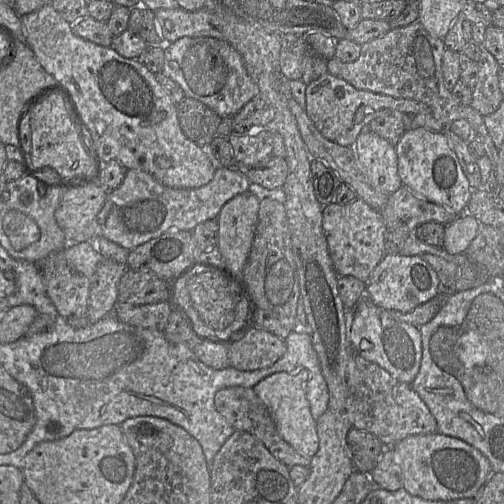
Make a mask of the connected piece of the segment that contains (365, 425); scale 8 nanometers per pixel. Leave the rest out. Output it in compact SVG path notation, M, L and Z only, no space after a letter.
M355 355L349 379L348 413L352 427L375 435L386 447L391 447L406 437L437 432L437 422L426 404L410 385L396 380L375 363Z

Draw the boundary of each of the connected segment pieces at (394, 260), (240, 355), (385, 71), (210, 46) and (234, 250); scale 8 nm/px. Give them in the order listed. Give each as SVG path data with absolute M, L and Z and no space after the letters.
M386 253L366 282L365 296L376 306L388 311L410 312L439 294L439 279L433 269L419 256Z
M254 326L227 346L230 366L241 371L268 368L286 351L284 339Z
M417 20L405 27L393 28L387 33L361 45L359 57L350 63L333 57L327 61L328 73L341 78L358 90L371 91L394 98L410 99L428 105L433 115L443 127L458 119L470 123L476 138L482 142L492 168L497 161L499 148L496 148L483 117L470 105L463 105L455 99L444 85L442 56L446 49L444 40L431 35Z
M182 37L164 45L162 73L174 80L186 97L197 99L220 117L234 116L253 97L260 94L249 76L241 55L226 41L213 37Z
M249 191L229 200L217 216L217 247L224 259L224 267L235 278L246 284L242 278L258 220L260 200Z

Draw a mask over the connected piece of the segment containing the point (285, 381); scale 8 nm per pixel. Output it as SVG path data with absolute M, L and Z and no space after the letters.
M302 370L297 375L278 372L261 380L253 387L253 390L269 410L281 438L300 455L312 458L318 450L319 438L316 420L311 415L305 393L308 375L307 370Z

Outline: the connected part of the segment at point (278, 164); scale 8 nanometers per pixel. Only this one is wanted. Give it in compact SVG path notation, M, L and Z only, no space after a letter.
M271 157L268 161L263 161L254 167L235 163L224 167L237 169L247 177L250 183L259 184L266 189L282 188L288 174L284 157Z

